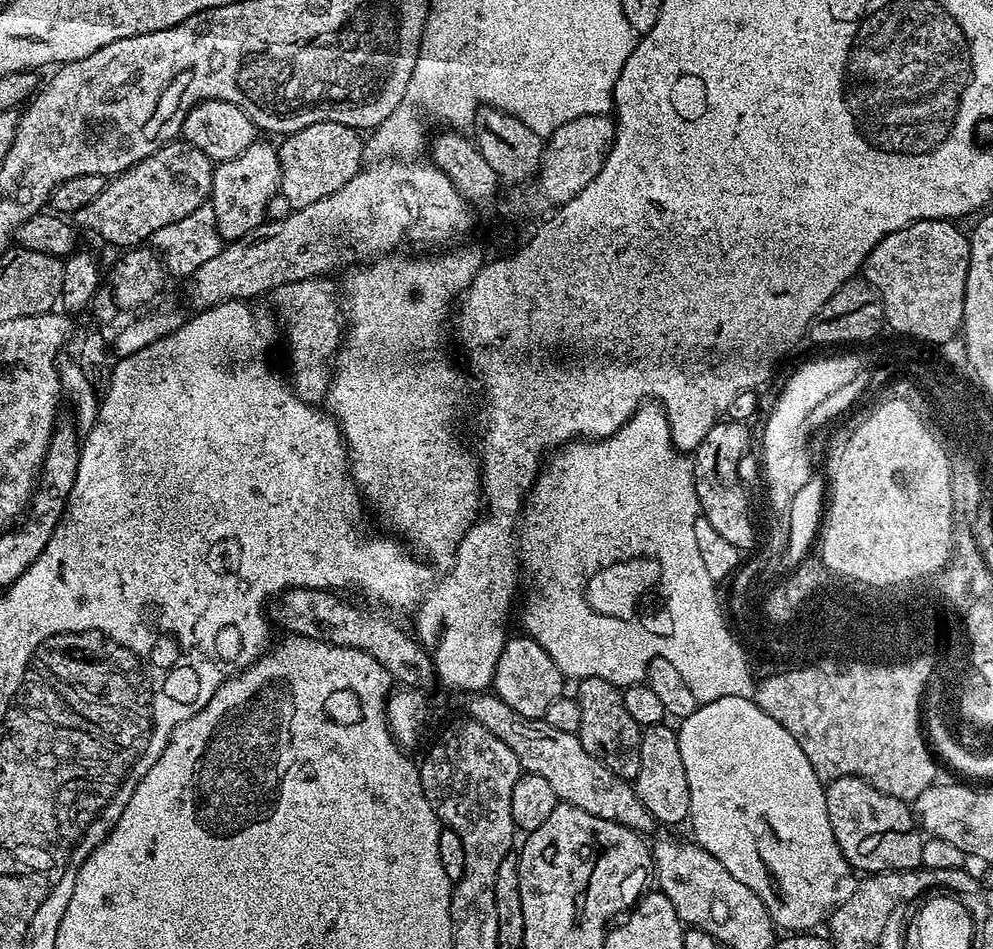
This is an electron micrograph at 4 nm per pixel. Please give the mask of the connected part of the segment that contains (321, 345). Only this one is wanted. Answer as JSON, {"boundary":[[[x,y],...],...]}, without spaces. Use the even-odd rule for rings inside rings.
{"boundary":[[[326,276],[302,279],[273,289],[272,298],[284,322],[292,384],[301,399],[320,400],[328,394],[331,362],[343,339],[344,288]]]}

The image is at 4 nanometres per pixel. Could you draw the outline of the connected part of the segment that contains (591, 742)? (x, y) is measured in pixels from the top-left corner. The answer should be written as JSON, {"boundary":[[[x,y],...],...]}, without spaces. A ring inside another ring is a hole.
{"boundary":[[[593,676],[579,681],[575,687],[574,699],[582,710],[582,726],[578,735],[586,754],[598,758],[598,762],[602,762],[602,766],[606,766],[606,770],[618,774],[618,778],[629,782],[635,781],[638,774],[638,762],[640,761],[640,734],[642,729],[638,722],[634,722],[634,718],[630,718],[630,714],[626,714],[621,689],[617,688],[615,684],[606,682],[606,678],[594,678]]]}

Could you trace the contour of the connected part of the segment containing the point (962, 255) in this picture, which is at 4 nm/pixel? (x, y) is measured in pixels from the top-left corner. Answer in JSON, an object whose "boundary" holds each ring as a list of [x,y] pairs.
{"boundary":[[[919,220],[902,230],[882,238],[864,260],[863,279],[871,284],[876,295],[888,300],[964,300],[968,273],[969,237],[956,229],[950,220]]]}

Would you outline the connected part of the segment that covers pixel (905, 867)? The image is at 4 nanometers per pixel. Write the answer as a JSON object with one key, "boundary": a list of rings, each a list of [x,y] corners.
{"boundary":[[[843,776],[837,780],[827,781],[824,797],[835,847],[838,849],[839,855],[841,852],[854,867],[861,868],[861,873],[906,872],[921,867],[922,846],[925,837],[918,827],[918,820],[913,809],[905,801],[878,790],[873,784],[868,784],[857,776]]]}

